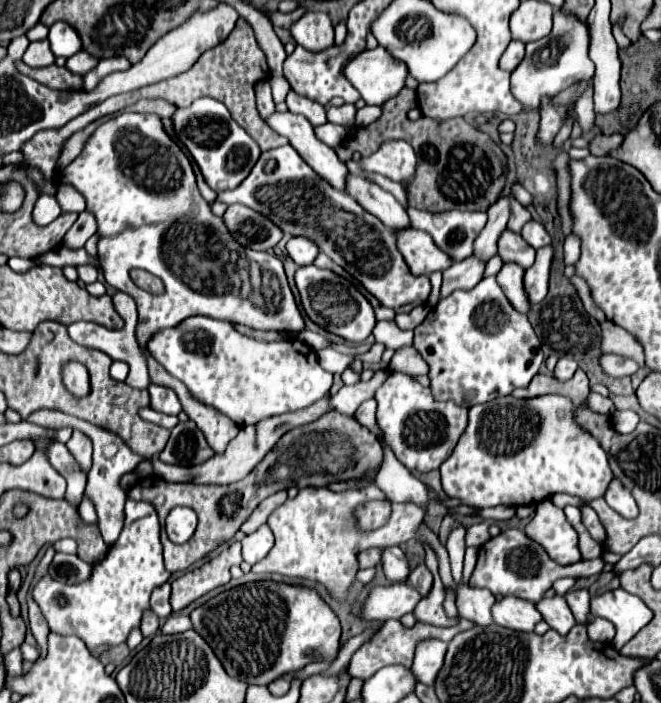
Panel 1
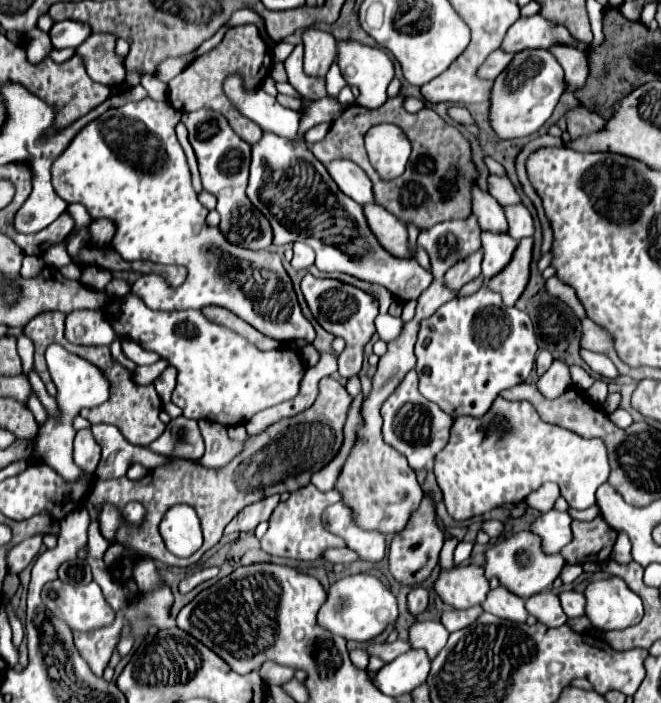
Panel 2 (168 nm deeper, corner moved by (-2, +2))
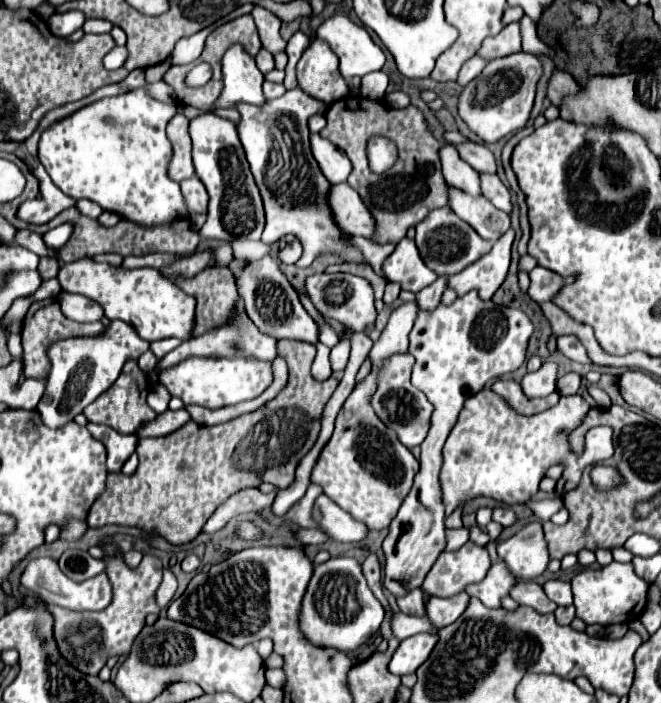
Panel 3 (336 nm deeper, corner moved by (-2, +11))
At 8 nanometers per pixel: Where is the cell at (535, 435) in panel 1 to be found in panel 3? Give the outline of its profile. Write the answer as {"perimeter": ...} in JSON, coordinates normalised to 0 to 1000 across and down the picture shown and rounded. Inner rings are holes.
{"perimeter":[[[729,555],[720,563],[708,566],[702,575],[702,583],[696,586],[690,606],[684,609],[678,626],[669,637],[672,663],[666,671],[666,683],[669,683],[675,734],[681,734],[693,720],[702,720],[708,711],[717,711],[726,706],[747,708],[747,711],[772,717],[772,720],[790,717],[790,714],[802,711],[802,703],[811,703],[811,700],[802,700],[802,691],[814,691],[823,671],[838,660],[853,660],[853,674],[844,683],[844,700],[856,703],[862,697],[871,697],[887,663],[914,657],[929,646],[927,612],[918,606],[899,607],[887,615],[880,643],[871,643],[865,637],[862,620],[884,600],[890,583],[893,583],[893,575],[877,560],[874,563],[850,563],[838,580],[829,580],[826,586],[817,586],[808,592],[793,592],[793,589],[781,586],[759,563],[753,563],[744,555]]]}

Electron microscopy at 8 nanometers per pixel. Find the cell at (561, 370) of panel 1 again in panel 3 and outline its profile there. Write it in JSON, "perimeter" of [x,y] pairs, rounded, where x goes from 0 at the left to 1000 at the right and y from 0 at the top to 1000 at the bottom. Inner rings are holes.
{"perimeter":[[[823,515],[817,526],[802,529],[790,538],[790,552],[799,563],[829,563],[841,558],[841,541],[844,541],[844,518],[841,515]]]}

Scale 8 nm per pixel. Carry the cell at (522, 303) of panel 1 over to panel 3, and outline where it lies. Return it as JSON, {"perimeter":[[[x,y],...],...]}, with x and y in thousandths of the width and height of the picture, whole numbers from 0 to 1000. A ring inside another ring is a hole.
{"perimeter":[[[681,267],[681,296],[699,310],[705,313],[726,336],[732,336],[735,341],[744,341],[750,344],[769,324],[772,324],[772,307],[766,302],[756,302],[753,296],[747,296],[732,279],[711,279],[699,270],[690,270],[690,267]]]}

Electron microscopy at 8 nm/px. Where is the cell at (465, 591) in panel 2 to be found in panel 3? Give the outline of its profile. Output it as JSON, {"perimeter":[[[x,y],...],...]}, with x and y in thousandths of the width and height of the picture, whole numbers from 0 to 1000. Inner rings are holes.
{"perimeter":[[[717,771],[702,774],[690,785],[672,785],[666,797],[648,814],[638,839],[651,848],[690,848],[705,839],[708,831],[720,831],[735,822],[741,811],[738,782]]]}

